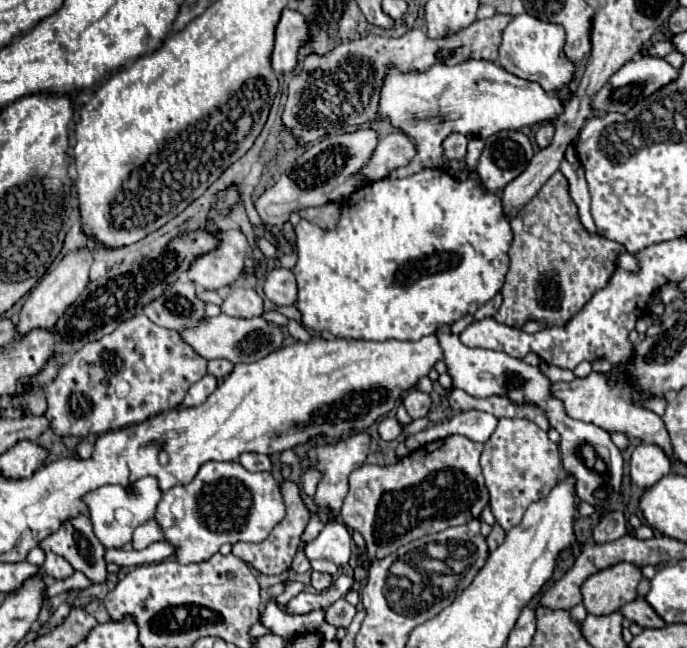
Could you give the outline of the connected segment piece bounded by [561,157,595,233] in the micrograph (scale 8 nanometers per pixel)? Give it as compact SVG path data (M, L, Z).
M565 157L561 161L561 173L567 177L569 181L569 189L571 189L571 197L575 201L575 205L579 207L579 217L581 223L585 225L587 231L595 233L595 223L591 219L589 213L589 191L587 191L587 183L585 183L585 175L579 163L569 163Z

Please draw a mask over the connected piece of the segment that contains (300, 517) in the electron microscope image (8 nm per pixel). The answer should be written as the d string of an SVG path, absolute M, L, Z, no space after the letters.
M283 481L281 485L281 495L285 499L285 505L287 505L287 515L283 517L281 523L275 525L275 529L271 531L271 535L261 541L261 543L235 543L233 545L233 555L243 559L245 563L253 565L259 573L263 575L279 575L283 571L287 571L291 567L291 561L299 549L299 543L301 543L301 533L305 529L305 525L309 523L309 511L301 499L301 489L291 483L291 481Z

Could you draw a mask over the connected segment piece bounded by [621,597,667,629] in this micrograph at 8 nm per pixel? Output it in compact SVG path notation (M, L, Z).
M637 597L629 605L625 605L621 609L621 613L623 613L623 617L627 617L629 621L637 623L643 629L645 627L665 627L667 625L643 597Z

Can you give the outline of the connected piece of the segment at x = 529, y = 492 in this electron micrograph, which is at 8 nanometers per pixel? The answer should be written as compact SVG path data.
M499 419L495 433L485 443L481 453L481 469L485 485L489 489L489 507L495 515L495 521L509 531L521 523L525 509L545 499L559 481L561 455L559 447L541 431L535 423L527 419Z

